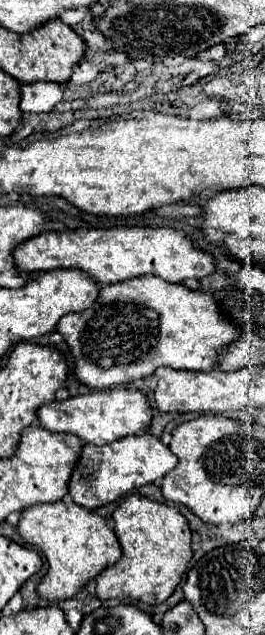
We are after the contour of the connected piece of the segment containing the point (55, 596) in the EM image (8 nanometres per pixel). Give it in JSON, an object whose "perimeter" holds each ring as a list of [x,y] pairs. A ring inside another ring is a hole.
{"perimeter":[[[72,499],[24,509],[16,529],[20,537],[28,545],[34,545],[34,549],[38,549],[48,561],[48,573],[38,585],[40,597],[48,601],[74,597],[88,581],[122,557],[122,547],[106,521],[100,515],[80,507]]]}

